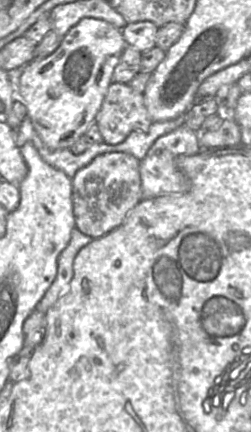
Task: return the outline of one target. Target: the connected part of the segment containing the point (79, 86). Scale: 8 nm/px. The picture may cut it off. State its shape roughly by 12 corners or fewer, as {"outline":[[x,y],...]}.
{"outline":[[86,17],[22,69],[19,97],[44,145],[70,149],[127,47]]}

